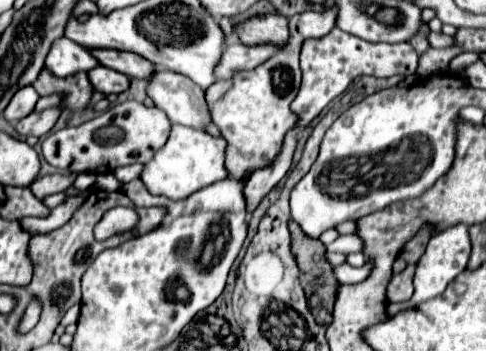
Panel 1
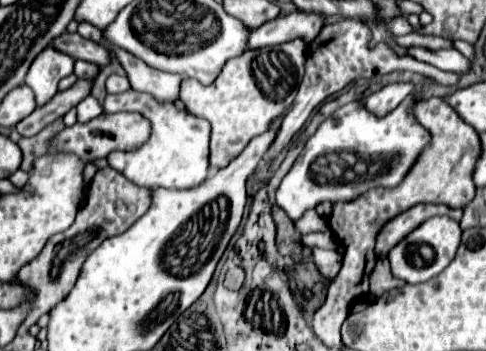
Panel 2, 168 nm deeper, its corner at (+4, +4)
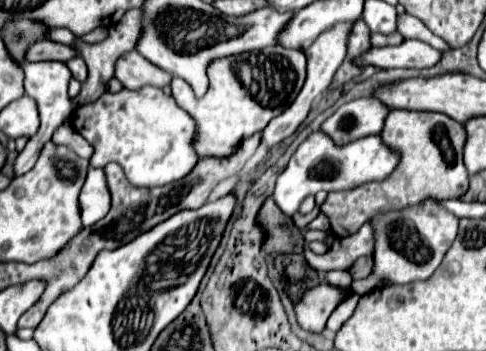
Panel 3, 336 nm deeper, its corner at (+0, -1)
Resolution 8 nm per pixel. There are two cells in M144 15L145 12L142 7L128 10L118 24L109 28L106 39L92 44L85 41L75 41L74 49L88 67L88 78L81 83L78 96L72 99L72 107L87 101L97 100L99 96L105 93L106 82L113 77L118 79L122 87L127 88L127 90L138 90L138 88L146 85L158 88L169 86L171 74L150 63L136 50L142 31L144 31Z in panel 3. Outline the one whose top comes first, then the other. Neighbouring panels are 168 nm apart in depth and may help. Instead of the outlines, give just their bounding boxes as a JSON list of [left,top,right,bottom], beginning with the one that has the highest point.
[[72,7,145,107],[114,49,171,90]]

